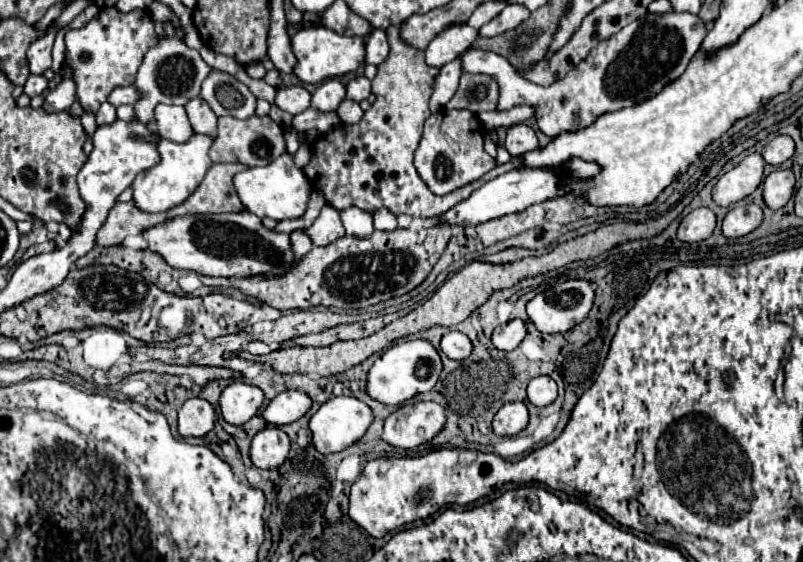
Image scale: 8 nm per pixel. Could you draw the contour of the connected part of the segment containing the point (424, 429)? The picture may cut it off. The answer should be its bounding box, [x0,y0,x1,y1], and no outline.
[382,401,446,449]

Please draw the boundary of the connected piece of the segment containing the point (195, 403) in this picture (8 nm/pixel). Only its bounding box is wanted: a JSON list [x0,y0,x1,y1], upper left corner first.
[178,397,214,437]

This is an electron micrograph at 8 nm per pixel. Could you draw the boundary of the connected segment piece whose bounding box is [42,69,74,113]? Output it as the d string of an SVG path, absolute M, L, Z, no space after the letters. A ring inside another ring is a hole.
M66 69L60 71L62 75L62 83L54 89L52 95L44 97L42 109L46 113L60 113L60 111L68 111L70 105L74 103L74 83L70 81L70 75Z

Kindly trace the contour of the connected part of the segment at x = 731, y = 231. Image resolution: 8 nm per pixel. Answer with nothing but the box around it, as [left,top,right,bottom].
[722,203,762,239]

